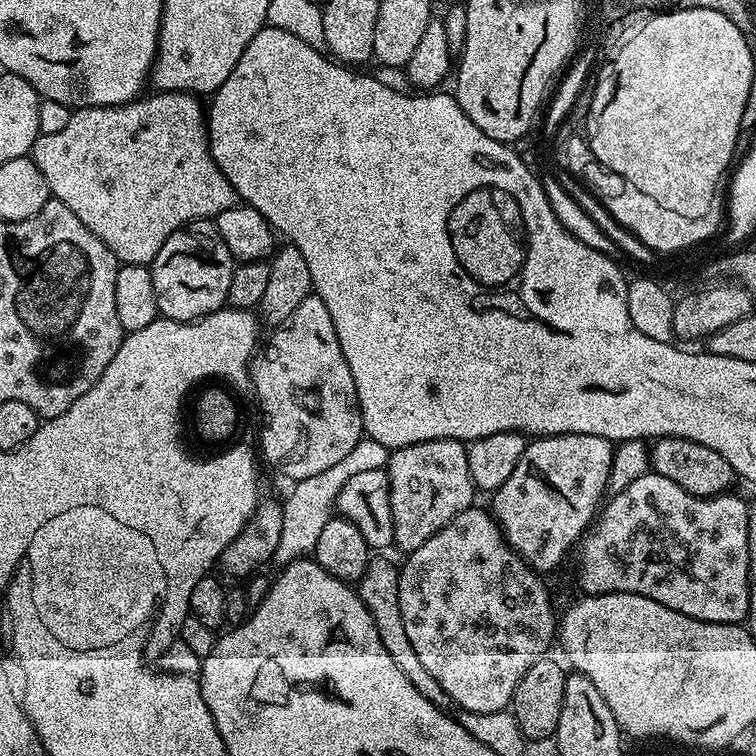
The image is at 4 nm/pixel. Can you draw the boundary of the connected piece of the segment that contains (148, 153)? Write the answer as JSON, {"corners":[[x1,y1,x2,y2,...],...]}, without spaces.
{"corners":[[157,91,155,95,112,108,75,109,59,134,37,136,30,153,38,170,42,170,42,178,46,178,49,193,70,206,78,214,78,222,98,237,120,264,151,265,170,234,186,224,211,221,222,210,238,204,234,186,210,154,206,112,196,101,199,99,190,92]]}

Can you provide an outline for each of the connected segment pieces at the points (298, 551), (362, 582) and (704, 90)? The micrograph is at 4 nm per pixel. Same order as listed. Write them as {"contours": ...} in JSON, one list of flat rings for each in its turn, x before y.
{"contours":[[[361,438,358,446,354,446,354,450,346,454,346,458,341,458,340,461,334,462,334,466,322,470,322,474,310,474,310,478,295,481,288,497,282,500,282,538,278,538,275,563,283,566,291,560,299,560,315,553,322,526,326,526,326,522,332,519,334,501,338,498,342,486,346,486,346,482,350,482,354,474,362,474,362,470,387,469,389,455,389,448,382,446,382,442]],[[378,554,371,557,367,564,363,576,357,581,356,589,359,596,362,598,363,604,366,606,374,619,374,624,378,629,379,640,386,648,386,652,390,654,390,658,397,663,398,668,406,675,424,698,430,700,436,706,442,709,449,709,451,707,451,700,446,690,438,685,433,677,426,671,426,666,419,661,418,654,414,651,414,646,410,643,410,638,407,637,406,628,403,625,401,614,401,606,399,605,398,597,398,578,400,577,399,567,397,563,390,562,388,559,382,557,385,555]],[[688,9,681,12,664,12,662,18,656,19,656,24,648,24,632,44,623,47,624,56,618,57,618,74,614,78,612,97,604,105,597,107,591,113,593,145,590,147,594,158,602,166,611,165,613,170,620,172,626,180,634,182,634,186,643,187,644,192,659,198,677,210,686,210,688,213,704,209,708,204,715,205,716,187,724,176,724,171,731,166,736,156,738,130,742,122,742,110,746,110,746,98,750,94,750,82,754,78,752,64,754,58,750,54,749,40,744,37,742,30,726,18,726,14,718,14,718,10]]]}

